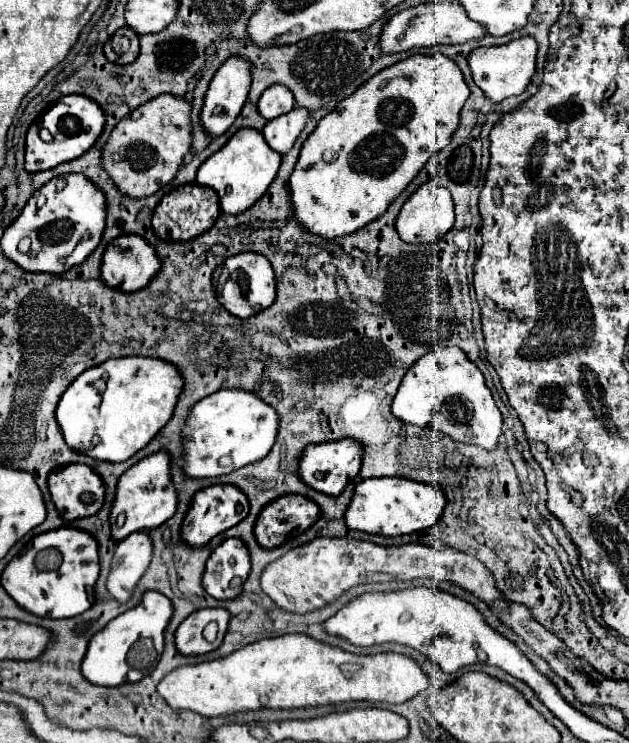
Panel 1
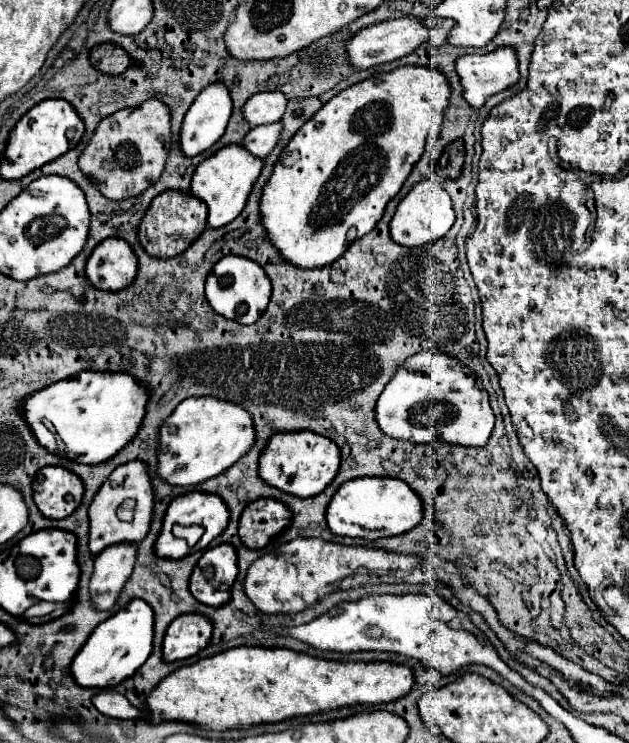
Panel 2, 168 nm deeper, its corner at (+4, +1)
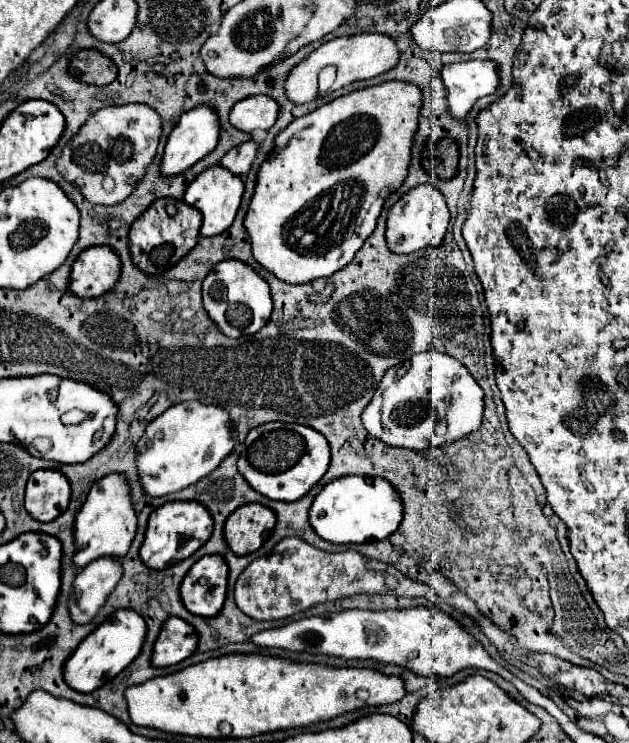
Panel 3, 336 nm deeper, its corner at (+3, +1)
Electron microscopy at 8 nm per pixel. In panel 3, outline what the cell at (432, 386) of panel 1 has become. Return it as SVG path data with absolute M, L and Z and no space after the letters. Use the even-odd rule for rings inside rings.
M427 350L427 352L411 356L403 364L393 366L393 368L389 368L385 372L373 400L369 402L369 406L363 412L363 426L369 430L371 436L379 438L381 442L385 442L389 446L423 450L423 448L431 446L431 438L433 438L435 426L439 422L447 424L447 442L463 440L469 434L481 430L481 426L483 426L483 410L485 410L483 396L485 396L483 388L475 382L471 372L459 360L451 358L445 352Z

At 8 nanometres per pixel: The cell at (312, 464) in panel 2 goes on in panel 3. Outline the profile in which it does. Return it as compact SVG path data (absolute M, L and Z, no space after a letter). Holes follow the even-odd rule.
M269 422L253 428L245 440L245 452L239 456L239 472L253 490L283 502L303 498L327 472L331 464L331 448L323 434L303 424Z

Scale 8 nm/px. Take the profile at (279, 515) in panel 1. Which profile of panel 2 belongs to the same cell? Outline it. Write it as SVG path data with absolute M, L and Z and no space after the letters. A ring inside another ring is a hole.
M270 498L254 500L244 508L240 516L238 536L242 538L242 544L250 550L264 548L268 540L290 526L290 522L290 510L282 502Z

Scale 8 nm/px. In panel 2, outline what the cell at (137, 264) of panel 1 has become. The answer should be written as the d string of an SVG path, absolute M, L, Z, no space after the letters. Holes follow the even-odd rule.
M108 238L100 242L84 268L88 282L98 290L122 290L138 272L138 260L128 242L120 238Z

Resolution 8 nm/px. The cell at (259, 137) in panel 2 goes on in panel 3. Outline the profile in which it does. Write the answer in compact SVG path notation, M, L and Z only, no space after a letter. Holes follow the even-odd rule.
M247 140L247 142L235 146L233 150L229 150L219 164L223 164L233 174L245 176L249 172L249 168L251 168L255 156L257 156L257 150L259 150L259 144L255 140Z

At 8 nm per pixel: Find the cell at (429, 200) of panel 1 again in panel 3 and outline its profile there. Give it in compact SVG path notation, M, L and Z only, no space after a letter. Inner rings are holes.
M421 184L409 190L387 216L387 246L391 252L409 254L427 246L439 246L449 226L449 210L445 204L445 196L433 184Z

